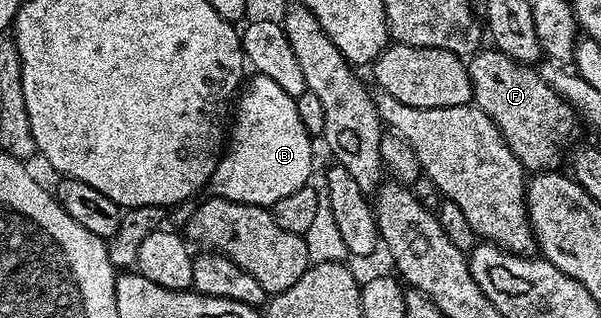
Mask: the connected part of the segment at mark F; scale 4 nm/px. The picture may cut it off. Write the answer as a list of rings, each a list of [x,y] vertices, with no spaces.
[[[478,50],[468,57],[467,67],[473,83],[473,104],[482,108],[507,142],[509,149],[530,173],[557,170],[561,159],[570,151],[569,143],[577,132],[579,117],[537,73],[536,67],[521,64],[496,50]]]

